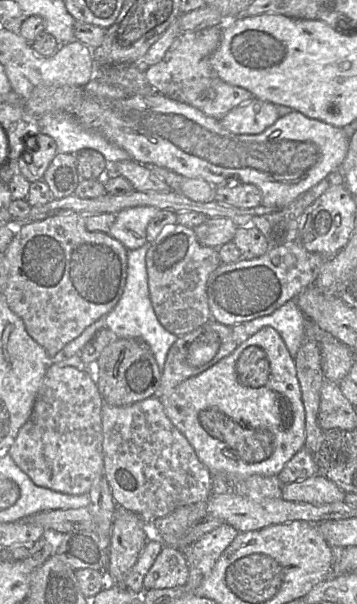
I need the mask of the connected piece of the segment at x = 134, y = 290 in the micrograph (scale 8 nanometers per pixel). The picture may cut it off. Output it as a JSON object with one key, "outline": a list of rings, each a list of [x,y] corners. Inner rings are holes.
{"outline":[[[150,243],[142,247],[128,250],[127,253],[127,279],[121,298],[115,307],[105,316],[104,324],[113,333],[115,338],[134,338],[146,342],[159,366],[160,372],[164,368],[167,354],[178,337],[167,331],[156,317],[148,287],[146,270],[146,253]]]}

